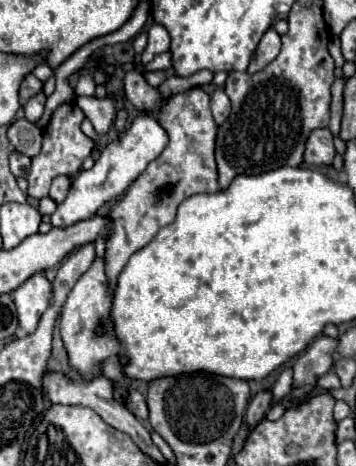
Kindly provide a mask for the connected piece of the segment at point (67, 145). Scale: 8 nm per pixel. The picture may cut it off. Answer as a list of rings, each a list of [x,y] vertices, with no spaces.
[[[62,104],[54,114],[50,124],[44,130],[44,146],[40,150],[38,156],[32,158],[32,166],[30,172],[26,176],[28,180],[28,196],[40,200],[44,196],[48,196],[50,184],[56,176],[76,176],[82,168],[84,158],[88,158],[94,150],[94,142],[84,136],[84,132],[80,130],[80,124],[84,120],[84,112],[76,106],[76,104]]]

